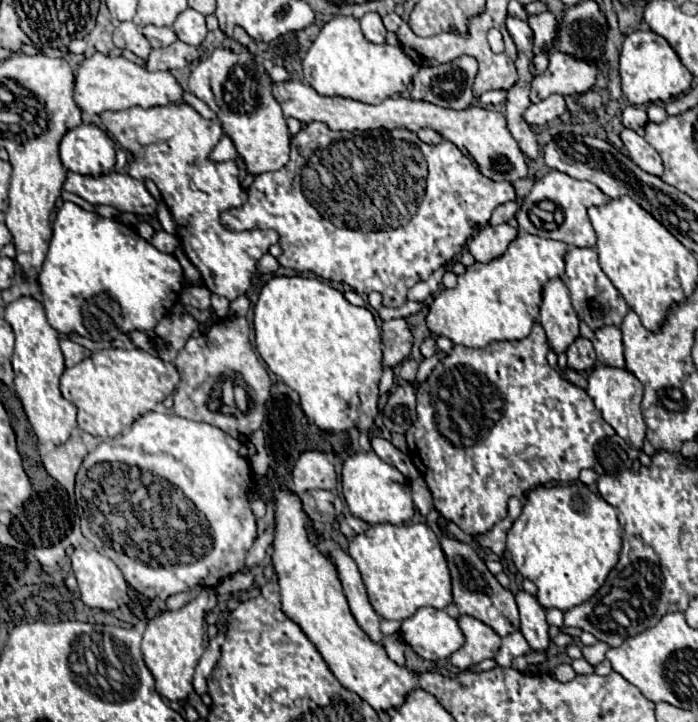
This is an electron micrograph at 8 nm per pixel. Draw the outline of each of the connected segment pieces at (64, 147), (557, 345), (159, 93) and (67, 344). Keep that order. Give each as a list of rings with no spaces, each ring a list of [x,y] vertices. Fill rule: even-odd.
[[[79,124],[69,128],[59,144],[61,162],[71,172],[87,172],[99,176],[99,172],[111,172],[115,166],[115,144],[95,124]]]
[[[553,278],[543,286],[541,326],[547,332],[549,346],[561,354],[579,336],[579,318],[571,306],[571,296],[561,278]]]
[[[95,52],[93,56],[79,62],[75,68],[73,80],[73,100],[87,114],[101,114],[105,110],[125,110],[133,106],[151,108],[163,106],[169,102],[183,102],[181,100],[183,88],[169,72],[147,72],[145,68],[125,60],[123,56],[105,56]]]
[[[63,340],[61,342],[61,350],[63,350],[63,356],[65,356],[65,366],[67,368],[75,366],[77,362],[81,362],[85,356],[91,354],[89,350],[85,350],[83,346],[79,346],[79,344],[71,342],[71,340]]]

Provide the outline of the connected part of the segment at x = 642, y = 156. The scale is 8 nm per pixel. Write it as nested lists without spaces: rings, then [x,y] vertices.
[[[623,128],[619,136],[625,142],[625,146],[627,146],[629,154],[631,154],[631,160],[641,170],[645,170],[647,174],[657,174],[657,176],[663,174],[663,164],[661,164],[659,154],[645,138],[641,138],[635,130],[629,130],[629,128]]]

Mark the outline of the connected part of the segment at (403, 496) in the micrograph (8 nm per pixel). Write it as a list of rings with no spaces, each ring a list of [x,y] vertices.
[[[373,450],[357,452],[343,462],[341,484],[343,484],[343,498],[351,514],[369,524],[379,524],[379,522],[403,524],[409,522],[411,516],[415,514],[409,480],[395,466],[383,462]]]

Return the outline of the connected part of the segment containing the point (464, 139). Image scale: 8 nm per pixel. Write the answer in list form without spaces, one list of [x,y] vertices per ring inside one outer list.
[[[281,82],[273,84],[275,100],[283,108],[285,118],[293,116],[301,120],[303,124],[309,122],[325,122],[331,130],[375,130],[375,128],[385,128],[385,130],[395,130],[395,128],[407,128],[411,132],[417,132],[421,128],[431,128],[439,132],[445,140],[453,142],[459,150],[465,150],[479,166],[481,174],[485,174],[491,180],[507,180],[507,182],[517,182],[527,176],[527,160],[507,130],[507,120],[501,112],[481,108],[481,106],[469,106],[465,110],[449,110],[435,106],[425,100],[411,100],[411,98],[387,98],[377,106],[363,104],[351,98],[327,98],[317,94],[309,84],[303,82]]]

